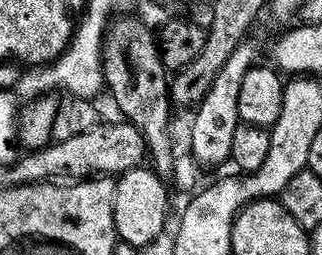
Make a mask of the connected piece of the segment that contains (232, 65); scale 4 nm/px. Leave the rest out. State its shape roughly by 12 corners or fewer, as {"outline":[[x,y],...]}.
{"outline":[[243,42],[219,69],[190,126],[202,168],[229,159],[243,77],[259,59]]}

